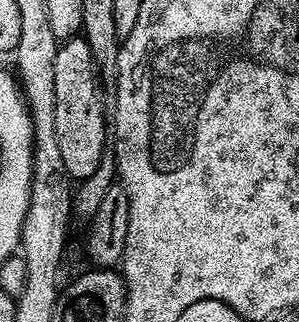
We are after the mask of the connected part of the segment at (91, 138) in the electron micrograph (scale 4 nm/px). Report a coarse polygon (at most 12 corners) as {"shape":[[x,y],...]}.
{"shape":[[82,36],[53,67],[57,148],[68,177],[109,145],[95,60]]}

